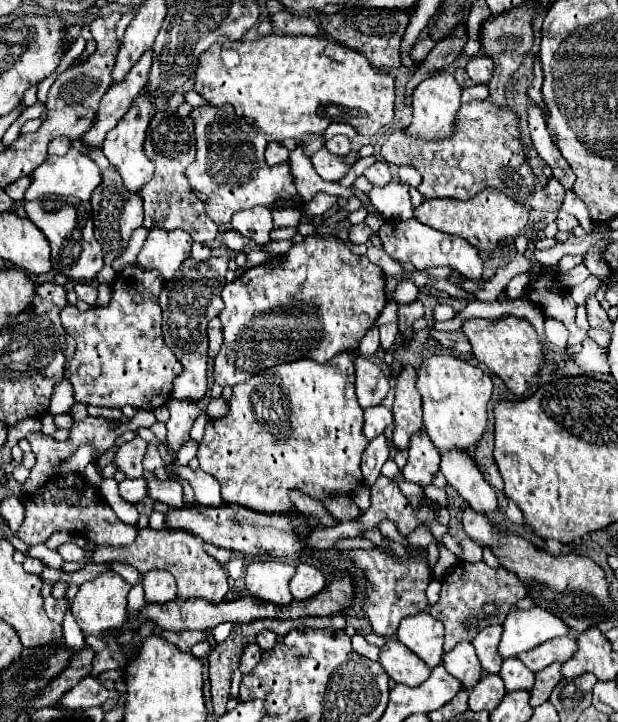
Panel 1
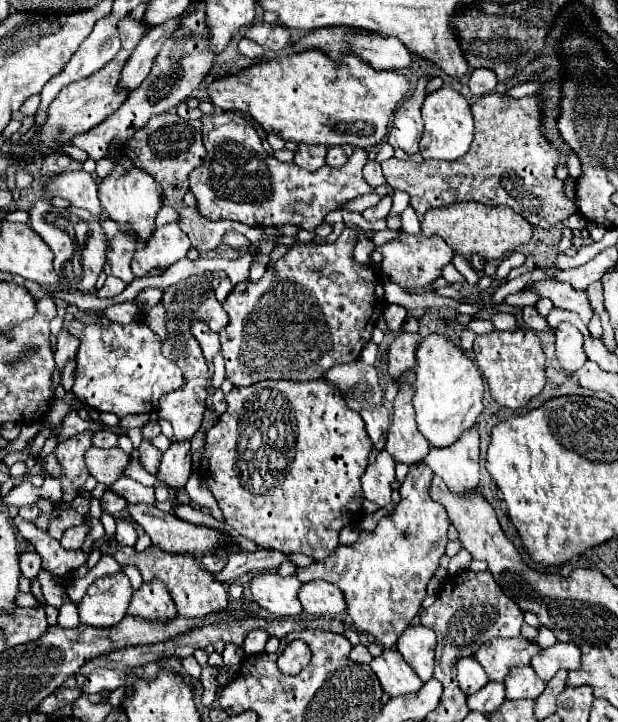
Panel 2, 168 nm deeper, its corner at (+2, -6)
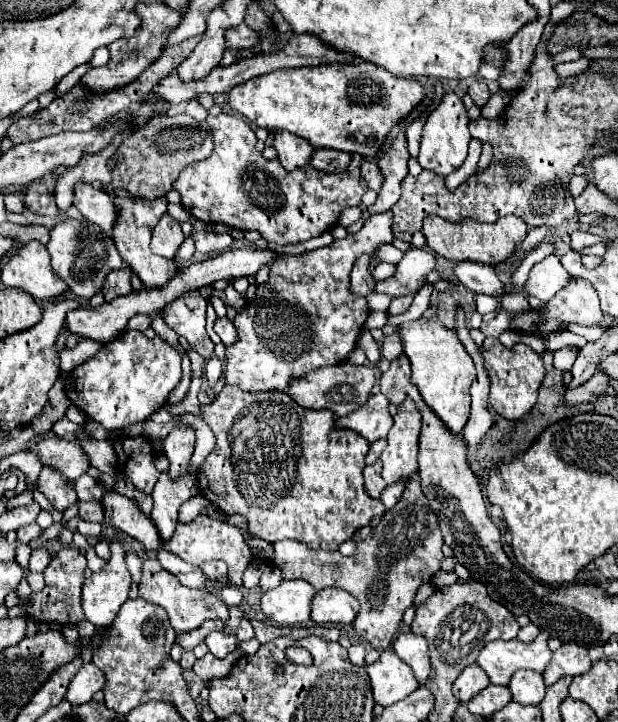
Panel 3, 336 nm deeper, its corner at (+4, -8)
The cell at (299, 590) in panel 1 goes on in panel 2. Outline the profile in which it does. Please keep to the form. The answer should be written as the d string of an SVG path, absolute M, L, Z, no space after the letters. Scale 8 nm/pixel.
M328 581L304 583L300 589L300 603L310 615L340 615L346 611L344 593Z

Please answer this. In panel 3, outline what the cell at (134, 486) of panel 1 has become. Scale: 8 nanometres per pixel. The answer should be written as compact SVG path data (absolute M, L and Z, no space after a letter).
M80 501L80 519L102 523L104 521L104 505L100 501L86 501L86 503Z

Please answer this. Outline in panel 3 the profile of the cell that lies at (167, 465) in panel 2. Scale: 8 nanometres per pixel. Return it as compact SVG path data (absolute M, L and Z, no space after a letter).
M162 471L158 477L158 483L152 491L154 507L152 507L152 521L158 527L158 533L164 541L168 541L174 533L174 525L178 519L178 509L184 501L188 501L192 495L200 495L196 477L190 475L178 475L172 477L170 471Z

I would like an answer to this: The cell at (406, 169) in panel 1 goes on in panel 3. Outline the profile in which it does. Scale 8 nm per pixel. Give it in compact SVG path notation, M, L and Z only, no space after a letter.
M384 211L370 215L358 233L336 239L330 247L320 247L292 257L276 257L270 267L270 279L256 285L256 297L246 301L246 305L236 313L234 327L238 331L238 341L226 347L226 383L244 391L288 391L294 379L300 379L318 367L348 361L370 313L366 297L350 291L350 269L362 253L372 255L380 243L390 243L392 239L392 211Z

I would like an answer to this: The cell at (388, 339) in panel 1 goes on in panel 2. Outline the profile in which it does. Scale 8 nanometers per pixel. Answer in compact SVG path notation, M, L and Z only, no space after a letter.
M386 305L384 309L384 319L388 323L388 329L392 333L398 333L402 329L402 323L406 319L406 309L400 305Z

